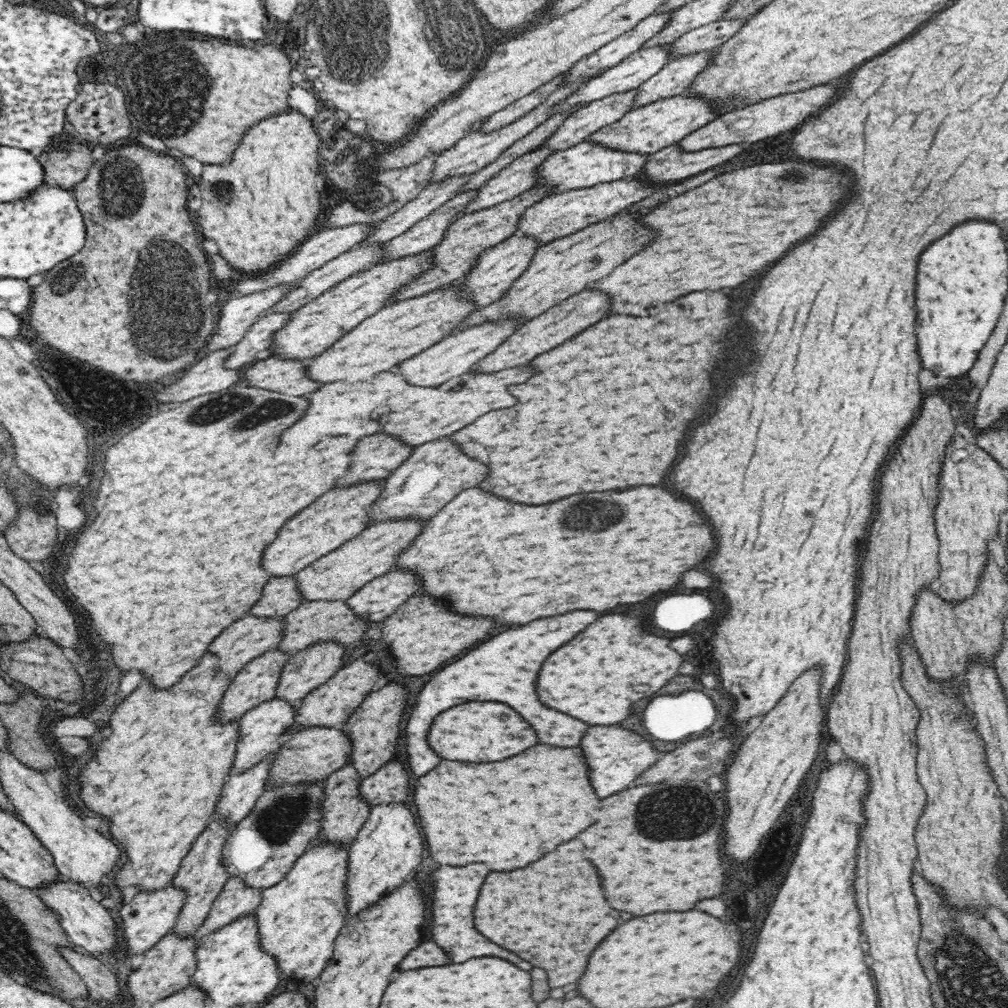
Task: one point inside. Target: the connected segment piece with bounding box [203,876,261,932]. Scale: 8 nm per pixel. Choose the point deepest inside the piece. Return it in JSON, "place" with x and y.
{"place":[236,899]}

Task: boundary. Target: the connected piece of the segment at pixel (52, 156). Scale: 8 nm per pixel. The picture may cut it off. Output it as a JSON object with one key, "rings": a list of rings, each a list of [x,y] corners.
{"rings":[[[62,135],[62,140],[52,143],[46,150],[48,160],[41,163],[45,182],[70,190],[86,178],[94,162],[91,150],[86,143]]]}

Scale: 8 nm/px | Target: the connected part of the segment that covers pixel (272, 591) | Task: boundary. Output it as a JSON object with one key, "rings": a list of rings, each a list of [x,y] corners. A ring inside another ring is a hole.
{"rings":[[[294,576],[288,578],[272,578],[264,586],[262,598],[250,608],[250,614],[254,616],[284,617],[285,614],[298,608],[305,598],[297,589]]]}

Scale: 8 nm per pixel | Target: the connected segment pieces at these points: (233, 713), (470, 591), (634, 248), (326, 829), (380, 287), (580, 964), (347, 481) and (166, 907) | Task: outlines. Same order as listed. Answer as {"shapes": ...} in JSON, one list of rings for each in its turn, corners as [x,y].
{"shapes":[[[[271,649],[255,657],[255,659],[248,662],[248,664],[245,664],[242,670],[239,670],[234,675],[234,678],[231,678],[229,687],[222,695],[222,700],[219,702],[219,707],[217,708],[217,720],[219,720],[219,724],[239,720],[239,718],[251,708],[274,699],[283,666],[290,657],[290,654],[285,654],[285,652],[281,652],[281,650]]],[[[640,486],[640,488],[626,488],[626,490],[612,490],[612,492],[588,492],[588,494],[576,494],[568,496],[564,500],[558,500],[554,504],[544,504],[544,506],[524,506],[524,504],[512,504],[506,500],[500,500],[488,492],[482,492],[478,488],[468,488],[460,492],[452,502],[448,502],[420,532],[420,536],[410,544],[406,552],[398,556],[396,568],[406,568],[412,570],[422,586],[420,594],[430,594],[430,596],[440,596],[446,600],[456,614],[466,614],[466,616],[492,616],[500,624],[528,624],[538,618],[546,616],[556,616],[564,612],[572,612],[576,608],[584,610],[596,610],[604,612],[610,608],[616,608],[618,604],[636,604],[642,602],[658,592],[670,590],[676,586],[676,578],[684,572],[684,568],[694,568],[700,564],[714,548],[714,536],[712,528],[704,522],[704,518],[696,512],[694,504],[676,498],[672,492],[666,488],[656,488],[656,486]]],[[[646,210],[636,214],[622,211],[614,217],[588,225],[574,234],[558,237],[552,242],[540,245],[531,258],[528,270],[511,284],[506,294],[495,303],[472,311],[467,319],[456,327],[453,334],[468,326],[476,326],[484,322],[498,322],[508,318],[523,320],[523,322],[532,320],[538,314],[552,308],[554,304],[570,298],[574,292],[582,292],[586,286],[589,288],[590,282],[608,276],[618,264],[622,264],[632,254],[636,254],[652,238],[648,228],[636,224],[638,216],[642,214],[646,214]]],[[[346,764],[340,770],[332,772],[330,777],[325,780],[324,798],[321,802],[323,819],[321,820],[321,835],[317,838],[317,842],[310,846],[320,844],[351,844],[356,838],[360,827],[366,822],[371,812],[371,804],[363,801],[359,791],[359,784],[363,778],[358,775],[356,769],[351,764]]],[[[424,250],[412,256],[396,258],[374,265],[371,269],[362,271],[355,276],[335,284],[330,290],[320,294],[297,308],[289,316],[287,323],[273,335],[271,348],[267,355],[279,357],[282,360],[304,360],[324,352],[344,334],[355,329],[363,320],[375,315],[388,302],[394,300],[399,288],[416,280],[426,270],[430,270],[433,254]]],[[[570,840],[554,852],[548,852],[536,864],[530,864],[534,888],[528,888],[528,868],[490,872],[474,908],[476,930],[494,944],[524,956],[532,966],[546,970],[552,988],[576,982],[584,974],[592,950],[620,920],[620,914],[602,898],[598,872],[582,852],[584,844]]],[[[386,434],[362,438],[352,450],[352,466],[336,486],[350,486],[386,478],[412,454],[410,446]]],[[[170,885],[154,892],[140,892],[136,894],[126,906],[120,910],[120,930],[122,930],[123,950],[127,954],[142,954],[150,950],[164,935],[171,932],[176,919],[183,909],[185,892]]]]}

